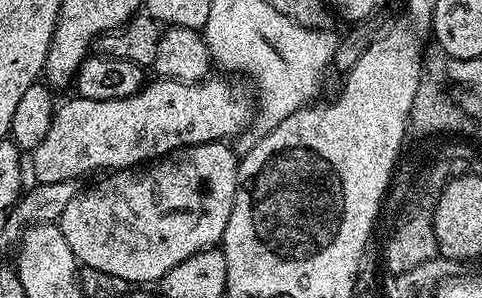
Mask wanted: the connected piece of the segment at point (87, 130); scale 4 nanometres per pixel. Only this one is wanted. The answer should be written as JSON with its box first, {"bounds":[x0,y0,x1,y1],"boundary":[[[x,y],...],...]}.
{"bounds":[31,75,254,183],"boundary":[[[209,75],[202,81],[191,83],[152,79],[134,95],[105,101],[86,99],[79,95],[73,96],[73,101],[68,101],[65,105],[63,102],[57,108],[46,139],[42,139],[42,143],[38,143],[38,147],[31,150],[31,176],[33,173],[36,176],[35,180],[39,183],[74,181],[84,179],[87,173],[92,173],[95,169],[119,171],[140,167],[145,163],[161,160],[179,149],[189,149],[191,145],[201,145],[211,141],[227,142],[229,139],[239,137],[252,124],[254,93],[243,80],[224,77]]]}

